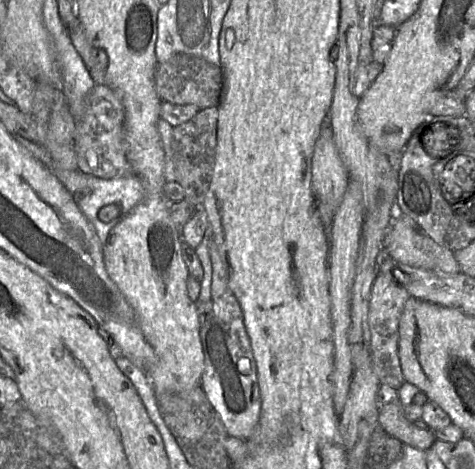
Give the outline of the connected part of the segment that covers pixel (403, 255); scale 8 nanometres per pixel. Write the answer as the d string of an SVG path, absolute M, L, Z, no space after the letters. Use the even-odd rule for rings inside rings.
M402 213L393 217L384 248L398 263L443 273L459 271L454 252L421 232L415 222Z

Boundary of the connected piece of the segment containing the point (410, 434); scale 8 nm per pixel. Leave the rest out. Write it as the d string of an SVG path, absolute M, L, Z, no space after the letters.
M399 399L380 405L379 426L403 444L409 444L421 450L431 448L436 441L433 431L407 420L403 414L403 408Z

